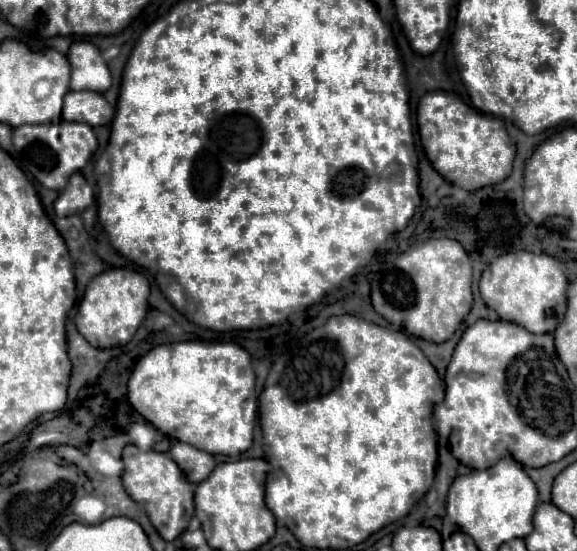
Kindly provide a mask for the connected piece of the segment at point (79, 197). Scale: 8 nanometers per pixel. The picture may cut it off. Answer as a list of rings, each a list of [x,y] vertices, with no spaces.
[[[75,172],[69,178],[69,186],[59,194],[55,200],[55,214],[57,216],[69,216],[69,214],[81,214],[89,204],[93,204],[95,192],[91,184],[85,180],[81,172]]]

